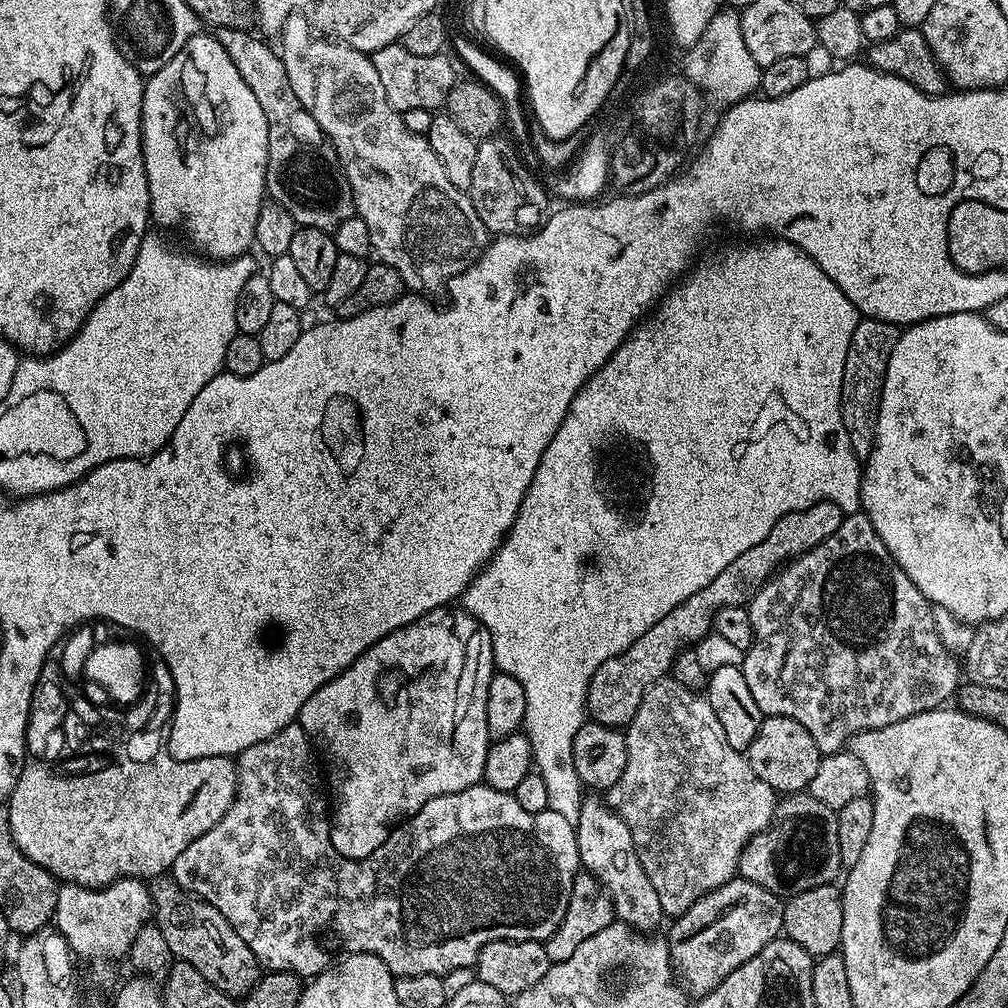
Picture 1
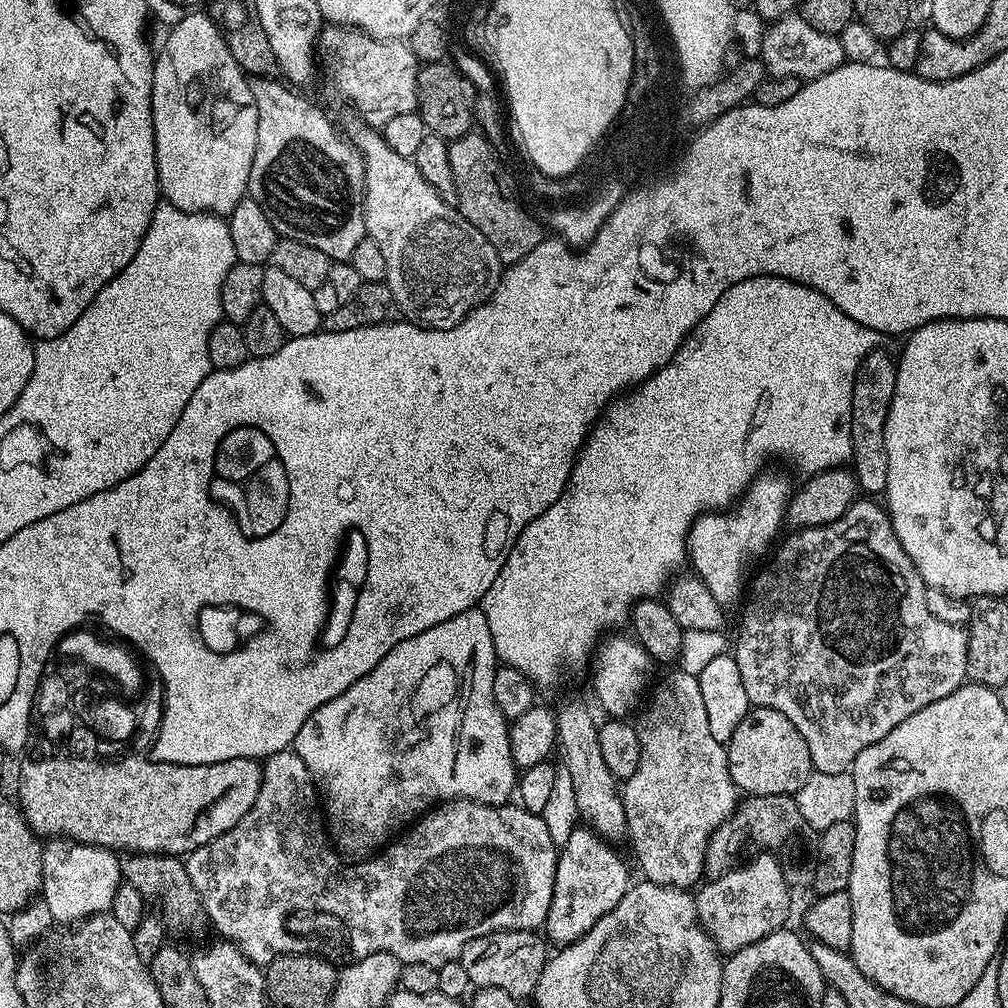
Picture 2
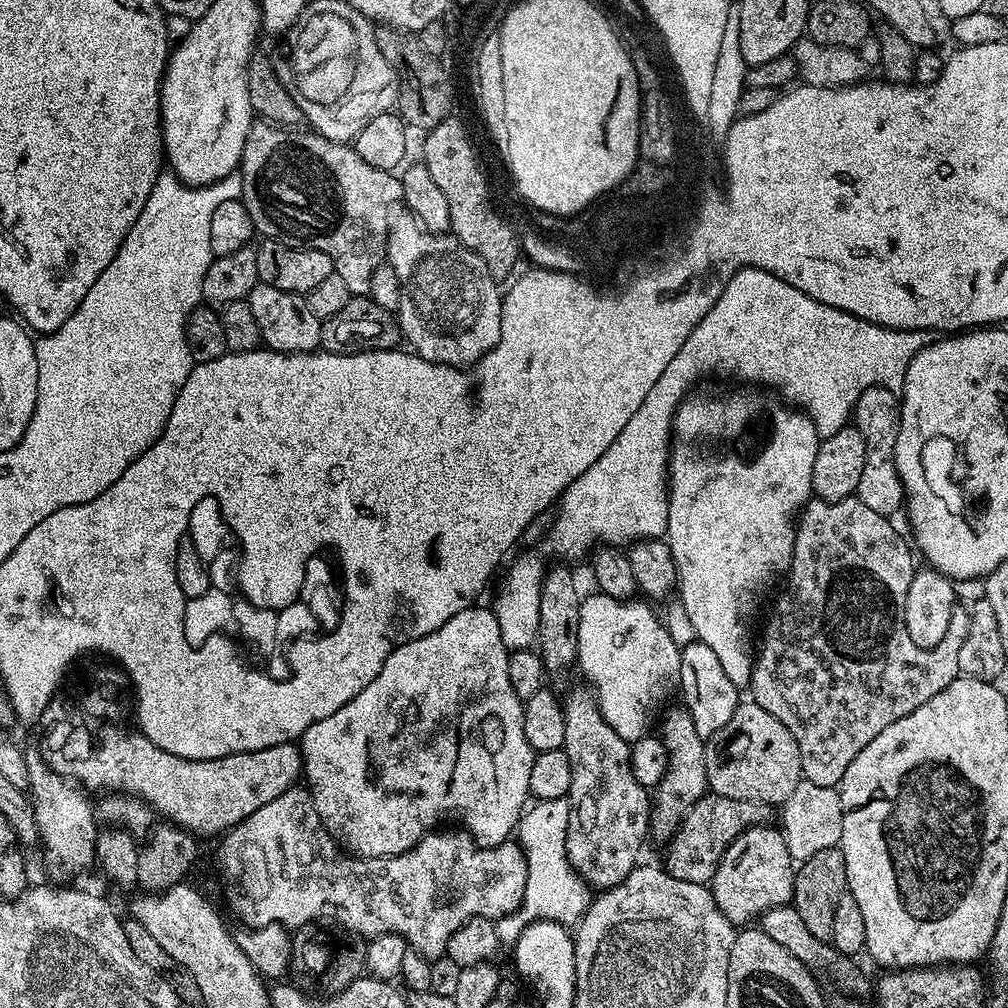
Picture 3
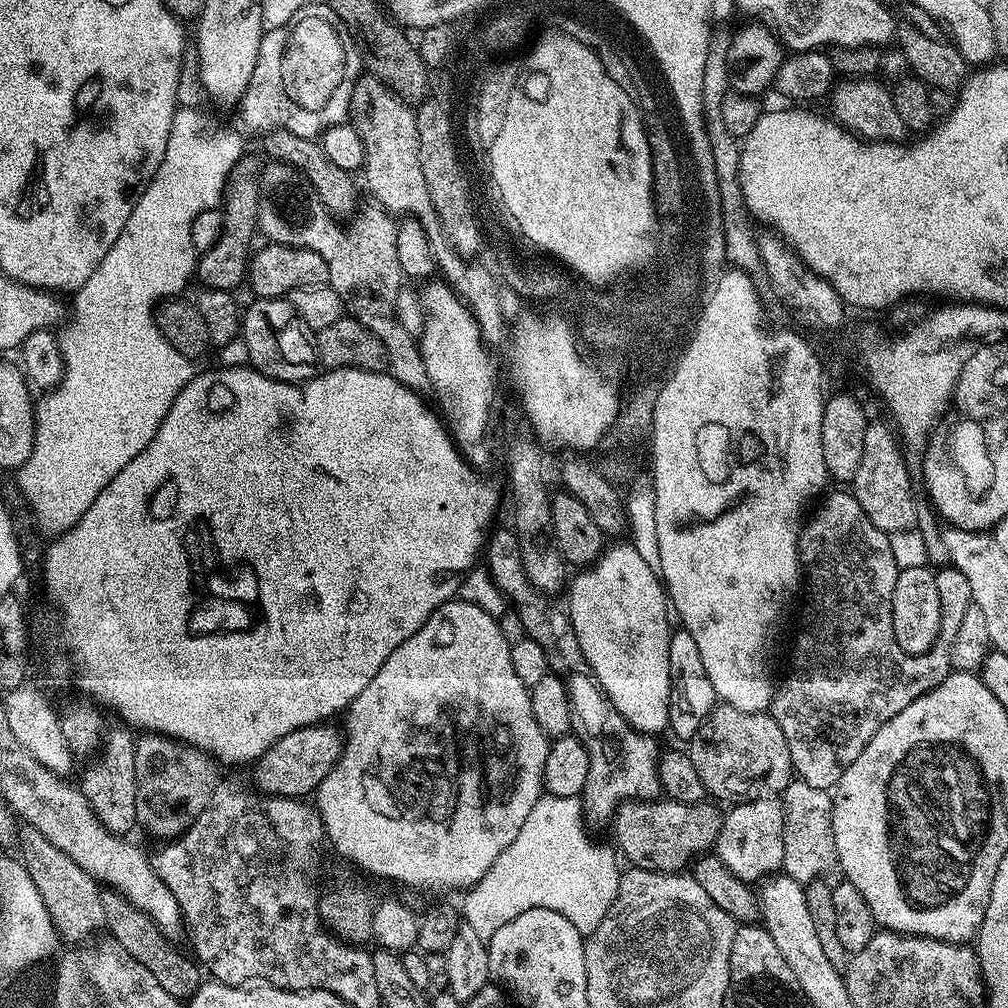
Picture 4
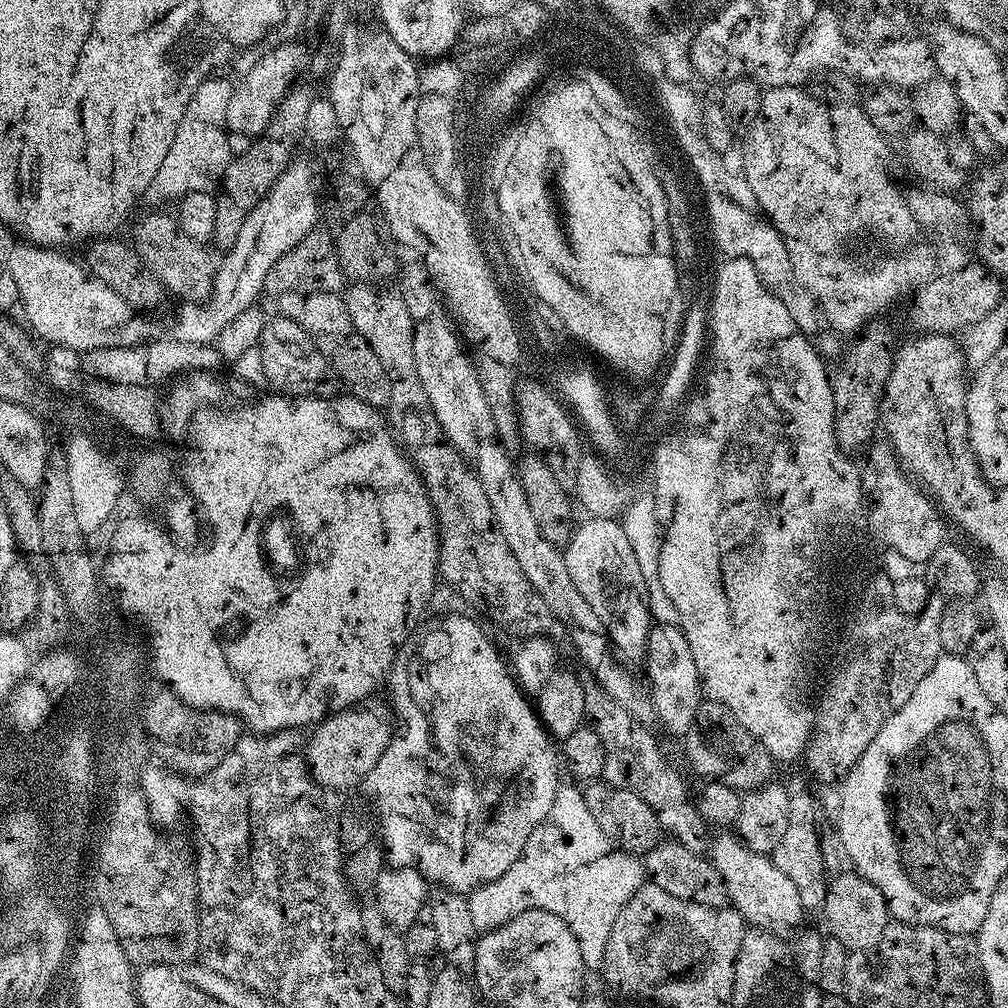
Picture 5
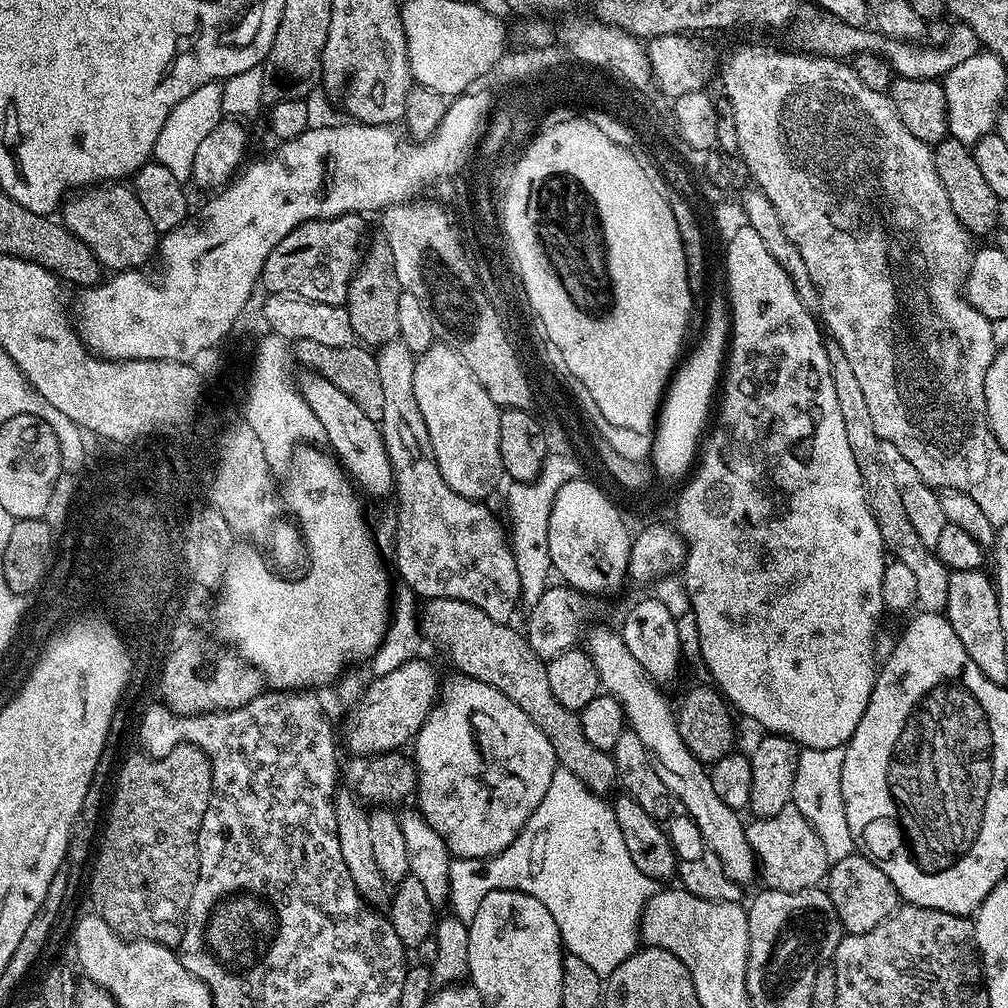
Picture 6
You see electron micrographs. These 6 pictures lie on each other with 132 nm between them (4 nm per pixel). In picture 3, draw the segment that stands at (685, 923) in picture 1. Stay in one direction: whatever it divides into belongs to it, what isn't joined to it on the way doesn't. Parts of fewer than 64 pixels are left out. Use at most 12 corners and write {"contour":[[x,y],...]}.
{"contour":[[779,827],[730,842],[711,882],[733,926],[789,903],[794,861]]}

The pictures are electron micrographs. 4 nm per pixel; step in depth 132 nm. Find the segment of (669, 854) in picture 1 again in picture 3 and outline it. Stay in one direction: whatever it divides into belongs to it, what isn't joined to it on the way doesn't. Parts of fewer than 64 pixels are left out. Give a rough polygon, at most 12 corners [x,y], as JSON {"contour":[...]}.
{"contour":[[669,707],[668,769],[654,789],[651,835],[671,840],[709,791],[706,741],[687,708]]}

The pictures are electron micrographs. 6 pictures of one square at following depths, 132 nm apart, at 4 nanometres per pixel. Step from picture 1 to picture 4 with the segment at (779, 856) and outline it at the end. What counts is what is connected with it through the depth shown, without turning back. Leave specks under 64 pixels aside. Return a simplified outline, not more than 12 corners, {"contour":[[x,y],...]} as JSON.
{"contour":[[623,801],[612,818],[631,867],[680,874],[715,849],[712,802]]}

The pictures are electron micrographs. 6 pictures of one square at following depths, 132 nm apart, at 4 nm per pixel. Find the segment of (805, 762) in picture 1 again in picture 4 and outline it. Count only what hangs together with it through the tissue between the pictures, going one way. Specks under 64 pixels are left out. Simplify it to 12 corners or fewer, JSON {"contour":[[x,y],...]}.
{"contour":[[717,703],[686,751],[709,797],[776,798],[794,779],[767,711]]}

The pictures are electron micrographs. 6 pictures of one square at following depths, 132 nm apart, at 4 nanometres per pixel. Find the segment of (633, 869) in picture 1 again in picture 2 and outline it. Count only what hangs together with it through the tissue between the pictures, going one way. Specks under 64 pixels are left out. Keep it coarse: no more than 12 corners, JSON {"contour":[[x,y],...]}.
{"contour":[[589,708],[556,712],[563,767],[589,827],[609,842],[627,835],[616,778],[603,761]]}

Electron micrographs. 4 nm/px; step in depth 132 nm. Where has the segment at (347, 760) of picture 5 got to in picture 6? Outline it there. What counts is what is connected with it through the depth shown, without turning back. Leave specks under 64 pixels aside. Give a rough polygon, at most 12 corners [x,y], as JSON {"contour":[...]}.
{"contour":[[424,658],[367,681],[344,720],[359,758],[395,752],[438,699]]}

